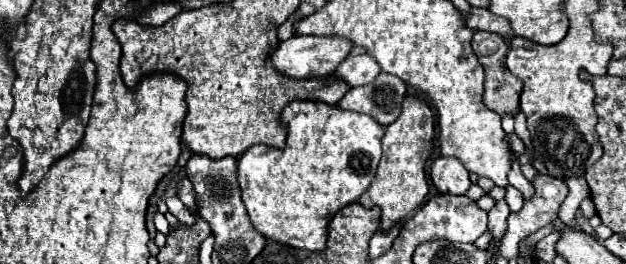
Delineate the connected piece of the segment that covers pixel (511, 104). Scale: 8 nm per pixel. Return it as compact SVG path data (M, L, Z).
M481 31L474 33L471 45L486 76L484 104L500 116L516 116L520 112L522 80L506 68L508 46L498 34Z

